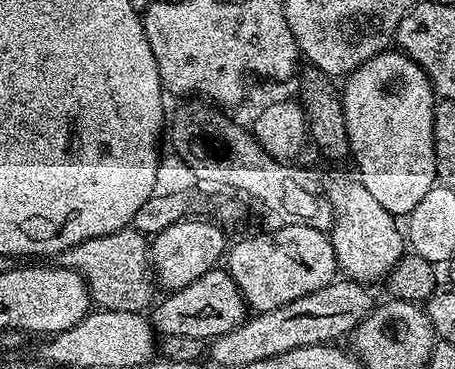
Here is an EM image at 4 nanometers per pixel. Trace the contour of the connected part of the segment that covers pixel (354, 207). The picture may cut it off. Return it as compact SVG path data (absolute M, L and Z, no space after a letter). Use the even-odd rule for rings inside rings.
M336 172L326 180L328 205L332 208L330 239L336 263L345 277L357 282L383 281L388 271L406 255L406 236L397 217L381 206L355 175Z

